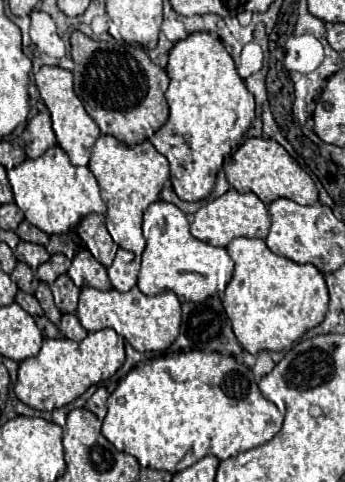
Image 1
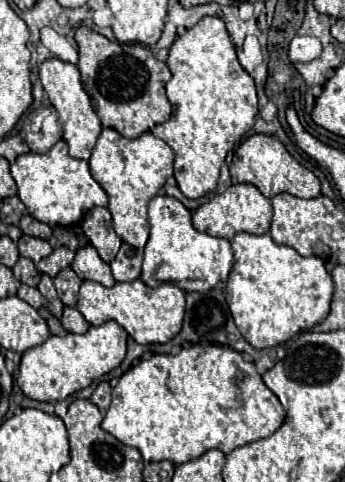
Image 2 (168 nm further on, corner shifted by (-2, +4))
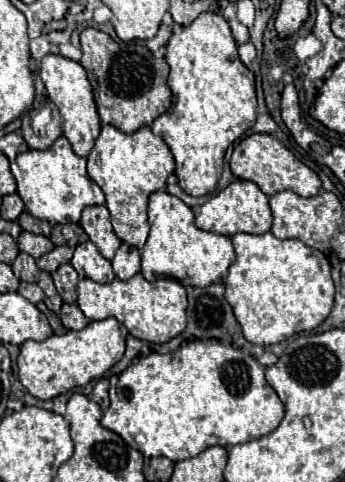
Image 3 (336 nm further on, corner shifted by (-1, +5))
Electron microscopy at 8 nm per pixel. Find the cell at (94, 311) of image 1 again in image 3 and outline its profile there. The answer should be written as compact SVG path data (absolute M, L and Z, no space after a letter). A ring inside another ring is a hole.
M135 274L129 280L115 278L111 284L99 284L89 278L83 278L77 286L77 306L89 320L105 320L109 316L117 318L131 336L147 342L169 342L185 330L187 318L187 294L179 280L175 278L159 278L155 282L147 282L141 274Z

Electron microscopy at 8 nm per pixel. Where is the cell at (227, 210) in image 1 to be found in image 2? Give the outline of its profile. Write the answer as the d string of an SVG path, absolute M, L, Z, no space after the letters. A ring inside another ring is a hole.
M246 183L230 185L224 193L200 205L192 215L192 223L198 231L212 237L222 237L222 239L232 239L240 231L246 231L252 235L264 235L270 229L270 219L272 219L270 199L264 197L254 185L246 185Z

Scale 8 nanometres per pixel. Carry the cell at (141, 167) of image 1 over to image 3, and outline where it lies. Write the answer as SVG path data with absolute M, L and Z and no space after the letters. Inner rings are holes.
M103 126L91 154L87 156L87 174L107 196L111 224L119 240L139 250L143 248L149 234L147 200L153 192L165 190L165 180L173 170L175 160L169 146L155 136L149 126L143 126L133 134L125 134L115 126Z

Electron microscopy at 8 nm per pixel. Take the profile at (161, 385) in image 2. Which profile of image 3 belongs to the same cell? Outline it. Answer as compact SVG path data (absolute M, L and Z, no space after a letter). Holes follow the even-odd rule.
M189 339L181 344L177 350L167 352L167 354L157 354L151 352L149 356L139 358L135 364L131 364L127 370L123 370L119 374L115 392L111 392L111 404L107 408L107 412L101 418L101 424L113 432L117 432L131 448L137 448L145 458L153 458L153 456L167 456L173 462L185 460L185 458L193 458L197 454L201 454L205 448L209 446L229 446L229 444L241 444L241 442L249 442L261 436L267 436L269 432L273 432L283 420L283 402L279 400L279 396L275 394L275 390L267 384L265 380L265 368L249 354L243 354L237 346L223 343L217 339Z

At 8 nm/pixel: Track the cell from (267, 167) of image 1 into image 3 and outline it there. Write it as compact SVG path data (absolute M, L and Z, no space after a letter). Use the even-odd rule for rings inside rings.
M251 134L251 136L243 138L235 146L229 166L231 166L233 176L255 182L267 196L273 196L281 190L293 190L295 194L299 194L303 198L309 198L309 196L317 196L321 192L319 176L311 168L307 168L303 162L299 162L277 138L273 138L269 134Z

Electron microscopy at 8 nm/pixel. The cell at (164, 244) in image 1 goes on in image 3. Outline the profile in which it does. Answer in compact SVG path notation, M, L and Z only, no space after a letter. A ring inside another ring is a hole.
M153 192L149 196L149 224L151 232L141 252L141 274L149 282L155 282L161 276L171 276L183 284L209 286L225 278L227 268L235 262L231 238L199 230L191 208L169 192Z

